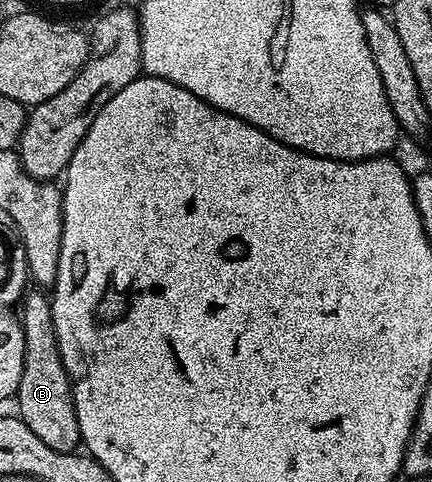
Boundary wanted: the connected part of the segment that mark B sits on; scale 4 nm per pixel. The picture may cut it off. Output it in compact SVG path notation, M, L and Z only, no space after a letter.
M30 289L20 300L20 318L24 329L24 369L16 392L16 414L28 425L28 429L32 429L32 433L36 433L36 437L40 437L40 441L44 441L44 445L48 445L48 449L70 453L79 446L82 434L74 412L70 376L64 369L56 341L50 299L41 294L45 295L41 290Z

